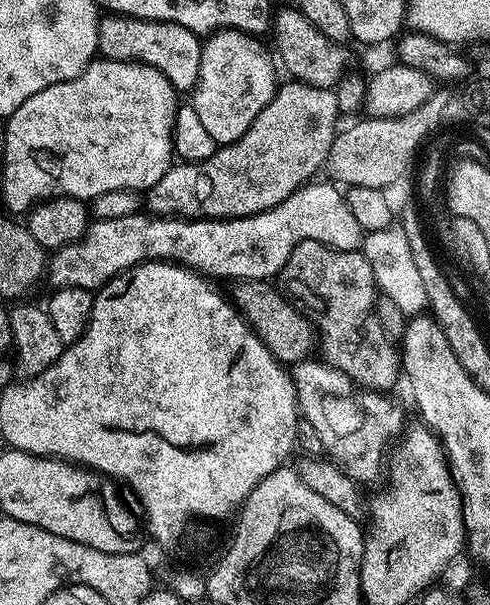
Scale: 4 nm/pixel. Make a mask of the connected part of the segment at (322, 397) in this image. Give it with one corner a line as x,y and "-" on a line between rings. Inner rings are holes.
299,360
289,368
299,415
317,430
326,459
333,461
350,480
371,480
378,472
380,475
385,453
404,427
403,412
390,400
390,395
364,390
352,384
345,374
316,360

